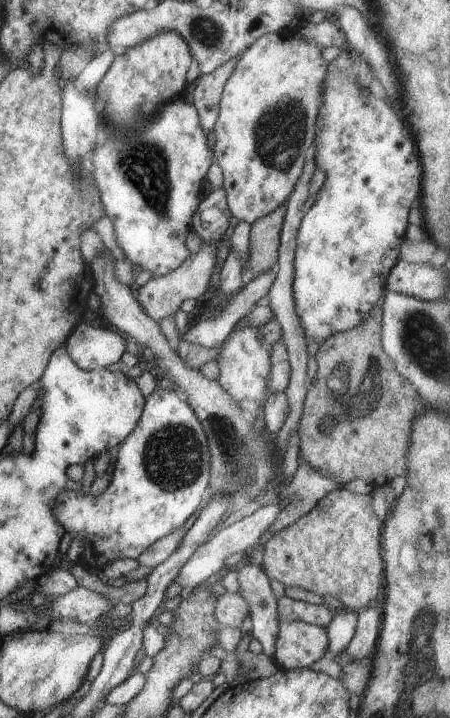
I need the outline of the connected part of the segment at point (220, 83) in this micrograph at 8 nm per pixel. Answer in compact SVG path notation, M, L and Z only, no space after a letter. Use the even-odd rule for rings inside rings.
M238 53L222 66L219 66L210 75L200 76L196 80L196 88L193 92L194 106L197 108L201 125L208 132L213 128L219 117L220 101L226 81L232 76L238 59L243 55Z

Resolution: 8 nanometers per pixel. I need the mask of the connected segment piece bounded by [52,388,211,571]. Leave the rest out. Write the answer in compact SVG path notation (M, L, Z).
M156 388L145 399L136 428L119 444L115 472L108 488L98 496L74 490L60 492L52 508L54 518L72 540L82 542L84 553L80 562L89 569L98 571L118 559L137 560L156 540L183 526L200 508L209 486L210 459L208 439L193 408L174 391Z

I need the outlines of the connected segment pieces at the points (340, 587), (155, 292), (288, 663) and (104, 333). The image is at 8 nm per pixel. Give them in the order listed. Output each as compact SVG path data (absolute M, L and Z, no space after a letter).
M338 487L329 492L326 498L320 499L322 518L318 522L316 508L287 526L284 530L274 533L264 546L264 574L268 579L276 578L285 587L300 586L320 596L330 594L339 598L348 610L359 611L378 603L378 590L383 586L384 565L381 553L383 520L375 513L371 501L372 495L353 493Z
M206 245L199 252L191 252L191 255L176 270L164 275L163 277L151 278L146 284L138 290L136 300L150 319L157 323L170 314L174 314L182 302L187 298L195 298L204 301L209 295L211 272L217 262L216 246Z
M302 621L279 623L273 661L279 669L306 669L327 653L326 629Z
M84 322L73 326L65 345L78 368L85 371L107 368L127 351L127 340L118 332Z

